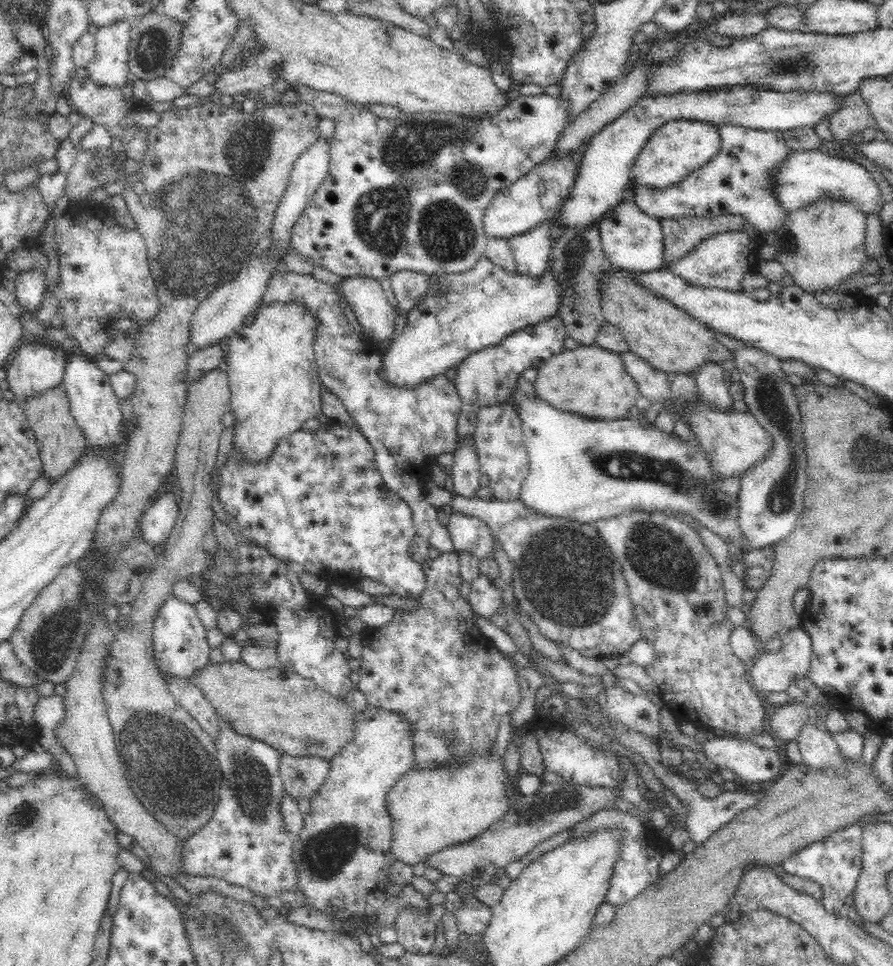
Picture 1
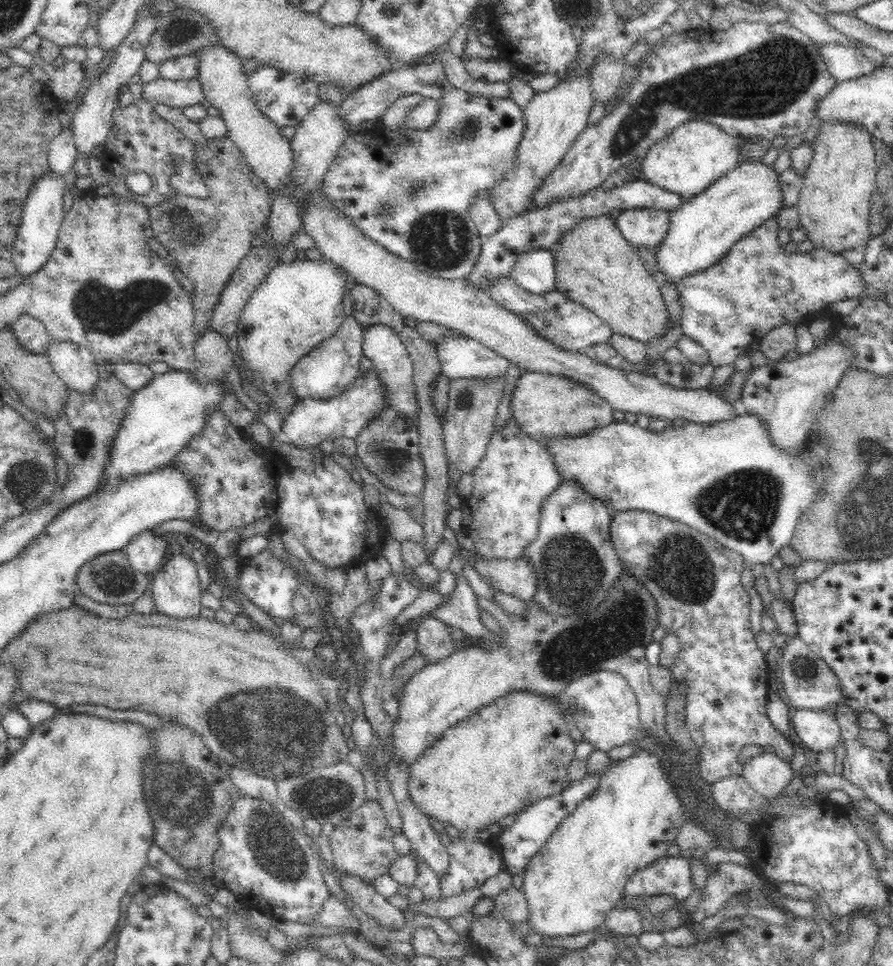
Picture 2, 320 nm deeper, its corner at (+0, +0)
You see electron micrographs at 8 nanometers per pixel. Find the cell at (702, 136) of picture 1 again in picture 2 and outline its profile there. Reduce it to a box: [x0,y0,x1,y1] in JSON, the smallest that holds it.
[641,120,739,200]

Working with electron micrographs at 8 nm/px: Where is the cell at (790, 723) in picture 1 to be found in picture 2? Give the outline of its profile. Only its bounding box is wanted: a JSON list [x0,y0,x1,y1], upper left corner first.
[789,709,841,753]

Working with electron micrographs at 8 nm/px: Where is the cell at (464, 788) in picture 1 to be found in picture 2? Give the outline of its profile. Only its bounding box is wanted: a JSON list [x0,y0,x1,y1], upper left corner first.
[407,691,577,835]

